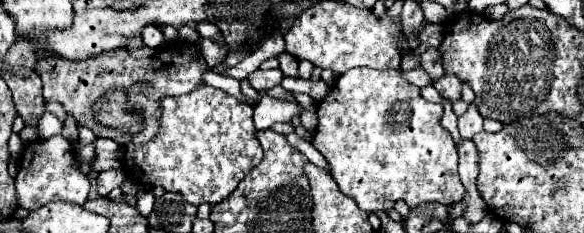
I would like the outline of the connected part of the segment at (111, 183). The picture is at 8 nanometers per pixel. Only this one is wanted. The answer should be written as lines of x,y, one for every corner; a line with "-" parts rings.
111,169
111,171
99,173
99,177
97,177
97,191
99,191
99,195
105,197
111,189
119,187
123,181
125,181
125,173
121,169

